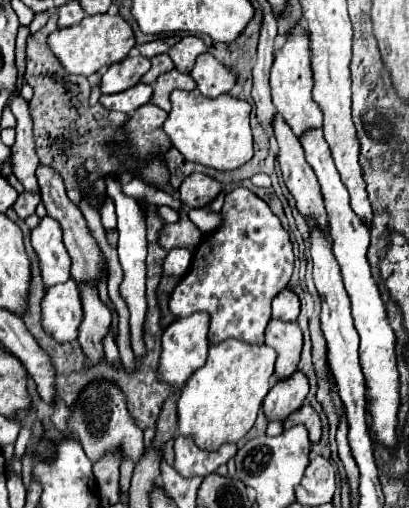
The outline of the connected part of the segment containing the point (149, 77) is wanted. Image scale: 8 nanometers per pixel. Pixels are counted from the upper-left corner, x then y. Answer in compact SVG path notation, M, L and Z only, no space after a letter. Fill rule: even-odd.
M155 55L151 57L151 69L141 77L141 83L153 83L159 75L167 73L173 69L173 61L169 59L169 55Z

